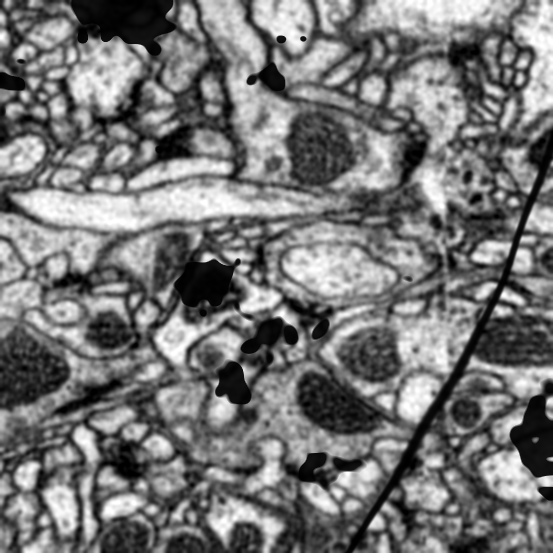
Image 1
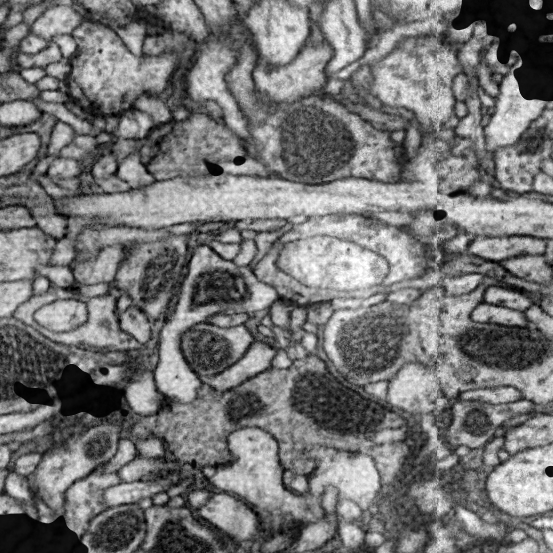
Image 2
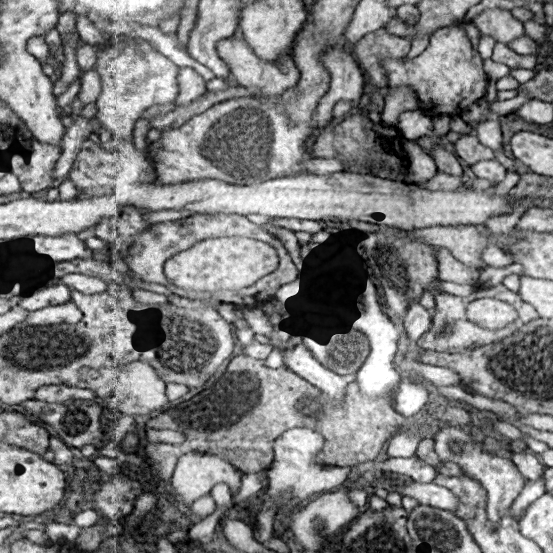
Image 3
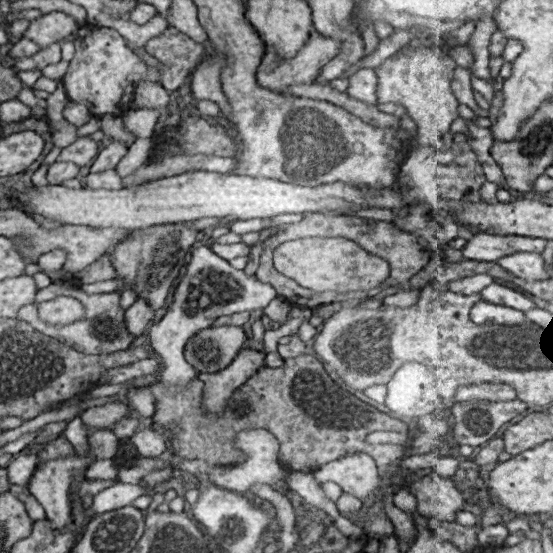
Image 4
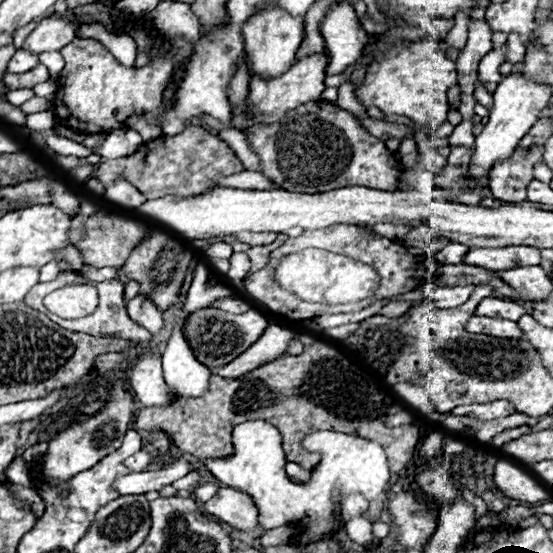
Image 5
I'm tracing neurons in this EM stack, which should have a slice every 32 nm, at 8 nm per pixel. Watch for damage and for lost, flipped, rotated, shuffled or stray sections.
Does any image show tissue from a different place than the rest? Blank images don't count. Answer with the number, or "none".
none

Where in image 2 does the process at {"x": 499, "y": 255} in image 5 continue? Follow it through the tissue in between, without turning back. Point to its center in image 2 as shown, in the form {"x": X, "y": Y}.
{"x": 501, "y": 249}

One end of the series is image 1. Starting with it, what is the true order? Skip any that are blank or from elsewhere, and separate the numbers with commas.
1, 4, 3, 2, 5

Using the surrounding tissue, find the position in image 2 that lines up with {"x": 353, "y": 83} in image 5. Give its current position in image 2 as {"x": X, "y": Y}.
{"x": 356, "y": 78}

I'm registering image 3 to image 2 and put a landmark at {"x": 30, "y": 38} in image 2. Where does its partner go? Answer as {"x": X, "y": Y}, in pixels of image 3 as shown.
{"x": 522, "y": 38}

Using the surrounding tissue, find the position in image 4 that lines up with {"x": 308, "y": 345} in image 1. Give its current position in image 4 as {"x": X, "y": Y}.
{"x": 300, "y": 340}

